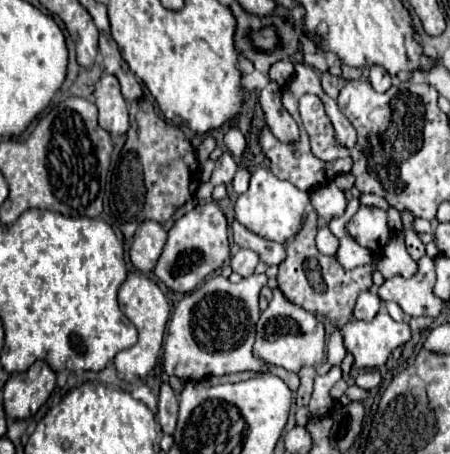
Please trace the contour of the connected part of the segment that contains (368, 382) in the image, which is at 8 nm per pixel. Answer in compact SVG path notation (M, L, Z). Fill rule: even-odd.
M365 371L358 375L355 379L357 386L362 389L370 391L371 389L377 387L382 380L382 377L378 371Z

